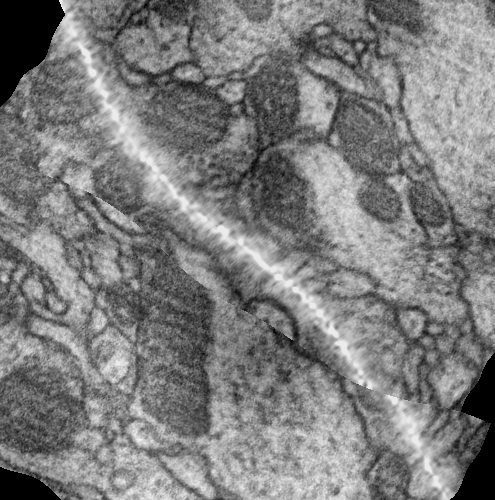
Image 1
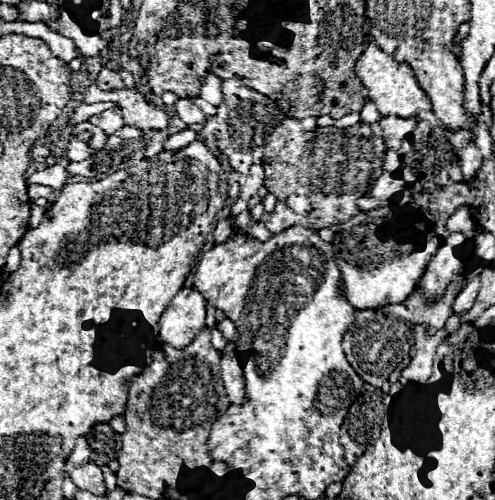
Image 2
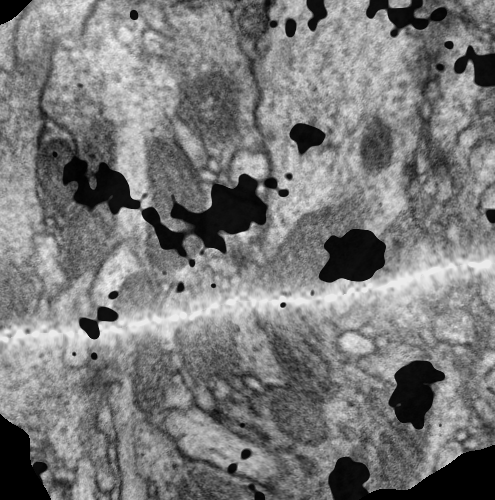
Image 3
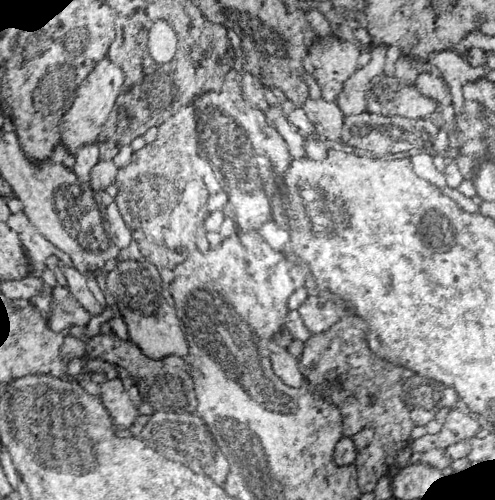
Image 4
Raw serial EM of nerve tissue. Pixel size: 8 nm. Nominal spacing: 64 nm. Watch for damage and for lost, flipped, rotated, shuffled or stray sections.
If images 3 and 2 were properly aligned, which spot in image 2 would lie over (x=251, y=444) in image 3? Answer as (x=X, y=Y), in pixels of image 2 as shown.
(x=357, y=75)

